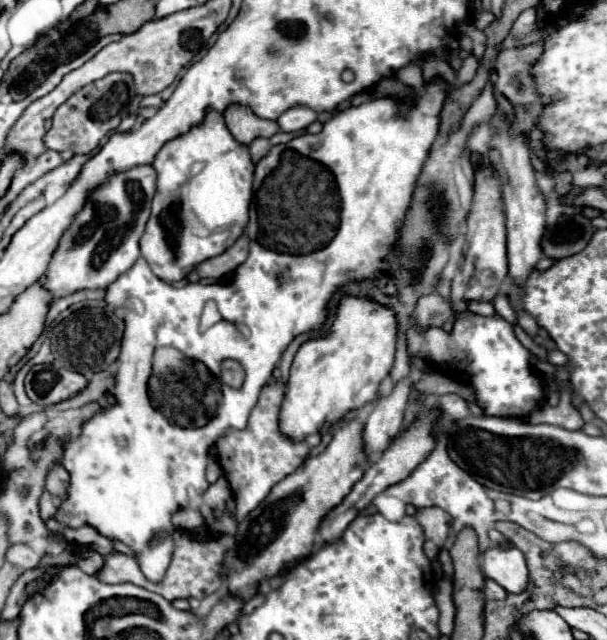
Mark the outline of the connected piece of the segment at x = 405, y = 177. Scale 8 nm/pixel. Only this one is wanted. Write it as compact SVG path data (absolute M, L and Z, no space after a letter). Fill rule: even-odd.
M439 83L439 85L425 85L425 89L423 89L423 91L419 91L419 93L417 93L417 101L415 101L415 103L405 103L405 101L401 101L401 103L395 103L395 101L393 101L393 99L377 99L377 101L367 101L367 103L363 103L363 105L359 105L359 107L349 107L349 109L345 109L345 111L339 111L339 113L337 113L337 115L335 115L335 117L333 117L333 119L331 119L331 121L327 121L327 123L325 123L325 125L323 125L323 131L321 131L321 133L317 133L317 135L301 135L301 137L295 137L295 139L293 139L293 141L289 141L289 143L287 143L287 145L275 145L275 147L273 147L273 149L271 149L271 151L269 151L269 153L267 153L267 155L265 155L265 157L263 157L263 159L261 159L261 161L259 161L259 163L257 163L257 169L255 169L255 177L257 177L257 179L265 179L265 175L269 175L269 173L271 173L271 171L273 171L273 169L275 169L275 167L277 167L277 165L279 165L279 157L281 157L281 153L283 153L283 151L285 151L285 149L293 149L293 151L297 151L297 153L301 153L301 155L305 155L305 157L311 157L311 159L317 159L317 161L319 161L319 163L323 163L323 165L327 165L327 167L329 167L329 169L331 169L331 171L333 171L333 175L335 175L335 181L337 181L337 185L339 185L339 195L341 195L341 215L340 215L340 221L341 221L341 223L340 223L340 224L341 224L341 225L339 225L339 231L337 231L337 237L333 237L333 241L331 241L331 243L329 243L329 245L327 245L327 247L325 247L325 249L319 249L319 251L317 251L317 253L311 253L311 255L309 255L309 257L297 257L297 269L293 269L293 265L289 265L289 261L293 261L293 257L281 257L281 253L265 253L265 247L263 247L263 245L259 245L259 241L252 241L252 240L256 240L256 239L257 239L257 235L258 235L258 233L259 233L259 226L258 226L258 220L257 220L257 210L249 210L249 223L248 223L248 225L247 225L247 227L246 227L246 229L245 229L245 232L246 232L246 234L247 234L247 236L248 236L248 237L249 237L249 239L250 239L250 241L251 241L251 243L249 243L249 257L247 257L247 261L245 261L245 263L242 263L242 264L241 264L241 265L240 265L240 266L239 266L239 267L238 267L238 268L237 268L237 269L236 269L236 270L237 270L237 279L235 279L235 280L234 280L234 281L233 281L233 283L229 283L229 285L201 285L201 283L187 283L187 285L185 285L185 287L181 287L181 289L177 289L177 287L173 287L173 285L169 285L169 283L165 283L165 281L161 281L161 279L157 279L157 277L155 277L155 275L153 275L153 271L151 271L151 269L149 269L149 265L147 265L147 261L145 261L145 259L137 259L137 263L135 263L135 265L133 265L133 269L129 269L129 273L123 273L123 275L121 275L121 277L119 277L119 279L117 279L117 281L115 281L115 283L113 283L113 285L109 285L109 291L107 291L107 297L105 297L105 299L107 299L107 301L109 301L109 303L111 303L111 305L115 305L115 307L123 307L123 305L125 305L125 301L129 301L129 299L131 299L131 297L133 297L133 299L139 299L139 301L141 301L141 303L143 303L143 307L145 307L145 309L143 309L143 313L137 313L137 311L133 311L133 309L129 309L129 311L127 311L127 313L125 313L125 317L123 317L123 321L125 321L125 333L123 333L123 341L121 341L121 353L119 353L119 359L117 359L117 361L119 361L119 369L117 369L117 371L115 371L115 387L113 387L113 397L115 397L115 401L117 401L117 403L113 403L113 405L109 405L109 407L107 407L107 409L103 409L103 411L99 411L99 413L97 413L97 415L95 415L95 417L93 417L93 419L89 419L89 421L85 421L85 423L83 423L83 425L81 425L81 433L79 433L79 435L67 435L67 439L65 439L65 441L63 441L63 447L61 447L61 449L63 449L63 451L61 451L61 465L63 465L63 467L65 467L65 469L67 469L67 473L69 473L69 477L71 477L71 479L69 479L69 487L67 487L67 495L65 495L65 501L63 501L63 503L61 503L61 507L59 507L59 509L57 509L57 513L55 513L55 519L57 519L57 521L61 521L61 523L65 523L65 525L69 525L69 527L75 527L75 529L77 529L77 527L83 527L83 525L91 525L91 527L95 527L95 529L97 529L97 531L99 531L99 533L101 533L101 535L105 535L105 537L107 537L107 539L117 539L117 541L123 541L123 543L125 543L125 545L129 545L129 547L131 547L131 549L133 549L133 551L135 551L135 553L137 553L137 555L139 555L139 557L141 557L141 555L143 555L143 557L145 557L145 553L147 553L147 579L149 579L149 581L151 581L151 583L161 583L161 579L163 579L163 577L165 577L165 571L167 571L167 567L169 567L169 563L171 563L171 557L173 557L173 547L175 547L175 545L173 545L173 541L161 541L161 543L159 543L159 545L155 545L155 547L151 547L151 545L149 545L149 541L151 541L151 537L153 537L153 535L155 535L155 533L157 533L157 531L161 531L161 529L163 529L163 531L167 531L167 533L173 533L173 531L175 531L175 527L173 527L173 523L171 523L171 517L173 517L173 515L175 515L175 513L177 513L177 511L179 511L179 509L183 509L183 507L187 507L187 505L189 505L189 489L191 489L191 487L193 487L193 489L195 489L195 491L197 491L197 493L203 493L203 491L205 491L205 489L207 489L207 487L209 487L209 483L207 483L207 479L205 479L205 469L207 469L207 453L209 453L209 447L211 447L211 445L213 445L213 443L215 443L215 441L217 441L217 439L219 439L219 437L223 437L223 435L225 435L225 433L227 433L227 431L229 431L229 429L245 429L245 425L247 425L247 417L249 417L249 413L251 413L251 409L253 409L253 407L255 407L255 403L257 403L257 397L259 397L259 393L261 393L261 389L263 389L263 387L265 387L265 385L267 385L267 381L269 381L269 377L271 377L271 373L273 373L273 369L275 369L275 367L277 367L277 363L279 363L279 361L281 361L281 355L283 355L283 351L285 351L285 349L287 349L287 347L289 347L289 343L291 343L291 341L293 341L293 339L295 339L295 337L297 337L297 335L301 335L301 333L307 333L307 331L315 331L315 329L321 329L321 327L323 327L323 325L325 325L325 319L327 319L327 305L329 305L329 301L331 301L331 299L333 299L333 293L335 293L335 291L337 291L337 289L339 289L339 287L343 287L343 285L347 285L347 283L351 283L351 281L363 281L363 279L369 279L369 281L375 281L375 283L377 283L377 287L379 287L379 289L381 289L381 291L383 291L383 293L385 293L385 295L397 295L397 285L395 285L395 281L393 281L393 279L391 279L391 277L389 277L389 275L387 275L387 269L389 269L389 263L387 263L387 261L385 261L385 257L389 257L389 253L391 253L391 251L393 251L393 247L395 247L395 243L397 243L397 239L399 239L399 233L401 233L401 227L403 227L403 221L405 221L405 213L407 213L407 209L409 209L409 205L411 205L411 193L413 193L413 185L415 185L415 179L417 179L417 175L419 175L419 173L421 173L421 167L423 167L423 161L425 161L425 157L427 157L427 153L429 153L429 147L431 147L431 143L433 143L433 141L435 141L435 137L437 137L437 125L439 125L439 109L441 109L441 105L443 105L443 101L445 101L445 87L443 87L443 83ZM237 293L241 293L241 299L237 299L237 297L233 297L233 295L237 295ZM207 301L235 301L235 303L233 303L233 305L237 305L237 311L233 311L233 313L231 313L231 319L229 319L229 321L227 321L227 323L229 323L229 327L233 327L233 329L229 329L229 327L225 327L225 325L223 325L223 323L221 323L221 327L219 327L219 329L213 329L213 327L211 327L211 329L209 329L209 331L205 331L205 333L199 333L199 319L201 319L201 313L203 313L203 307L205 307L205 303L207 303ZM239 325L245 325L245 327L247 327L247 331L243 331L243 333L241 333L241 329L237 329L237 327L239 327ZM223 359L237 359L237 361L239 361L239 363L241 363L241 365L243 365L243 367L245 367L245 373L247 373L247 377L245 377L245 383L243 383L243 387L241 387L241 389L233 389L233 387L229 387L229 386L228 386L228 385L225 385L225 384L223 384L223 381L221 381L221 375L219 375L219 369L221 369L221 361L223 361Z

